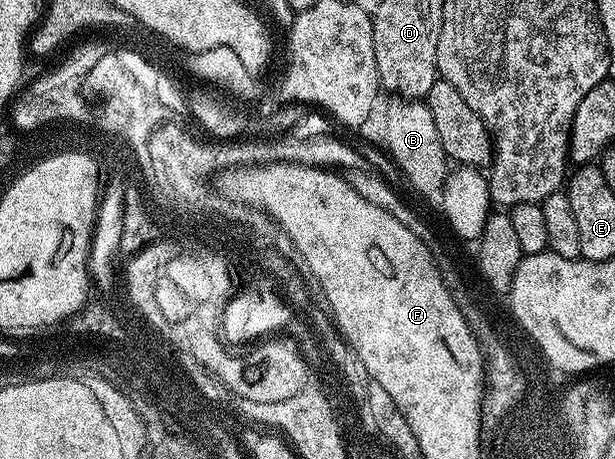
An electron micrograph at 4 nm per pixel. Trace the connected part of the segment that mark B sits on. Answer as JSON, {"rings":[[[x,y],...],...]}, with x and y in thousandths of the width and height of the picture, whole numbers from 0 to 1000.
{"rings":[[[650,216],[631,237],[631,257],[624,264],[624,307],[631,314],[629,340],[646,370],[657,375],[660,392],[670,401],[676,420],[702,438],[722,418],[722,392],[732,375],[732,353],[719,329],[712,305],[712,283],[706,279],[706,259],[699,253],[699,233],[683,216]]]}

